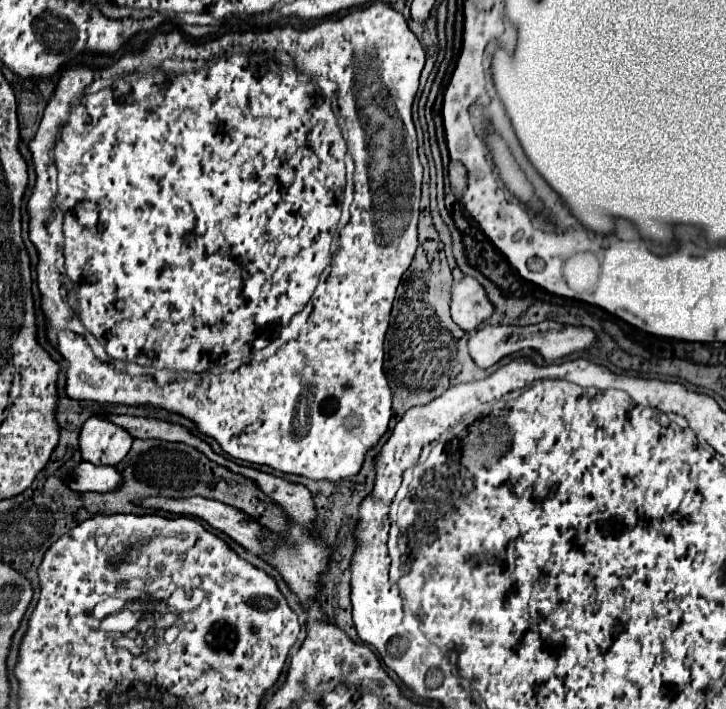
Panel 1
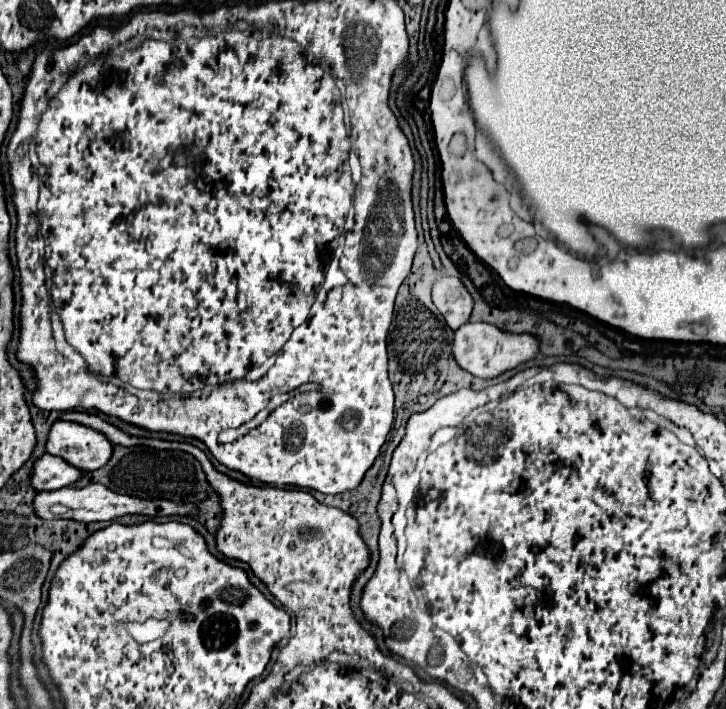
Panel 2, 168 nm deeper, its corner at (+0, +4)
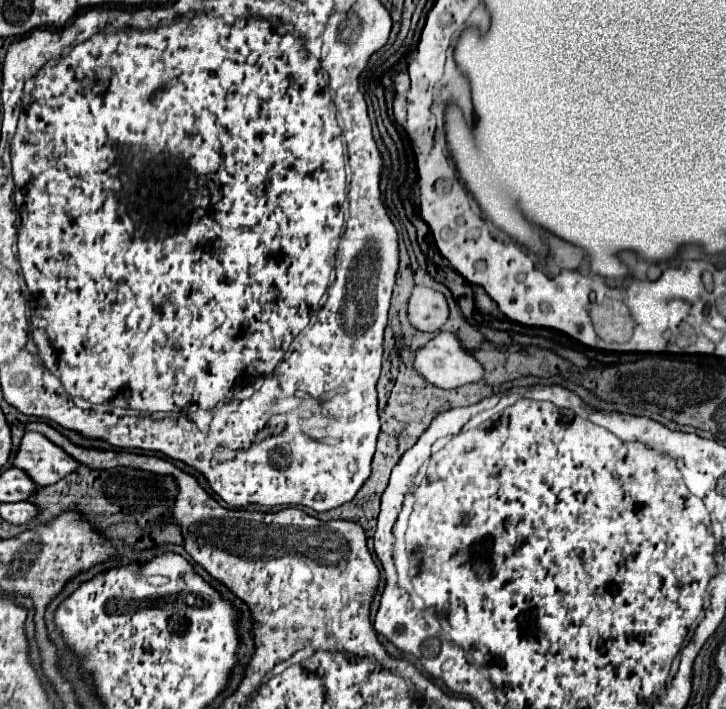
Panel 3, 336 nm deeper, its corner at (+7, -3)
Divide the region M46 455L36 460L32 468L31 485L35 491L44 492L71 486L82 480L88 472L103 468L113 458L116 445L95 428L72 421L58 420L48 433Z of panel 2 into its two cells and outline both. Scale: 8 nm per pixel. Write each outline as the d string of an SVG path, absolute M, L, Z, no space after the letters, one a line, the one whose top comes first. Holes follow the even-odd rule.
M58 420L48 433L46 453L59 456L72 467L94 472L113 458L116 445L95 428Z
M46 453L36 460L32 468L31 485L37 493L57 490L75 484L87 473L88 471L72 467L59 456Z

